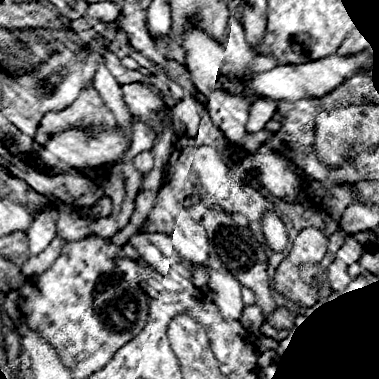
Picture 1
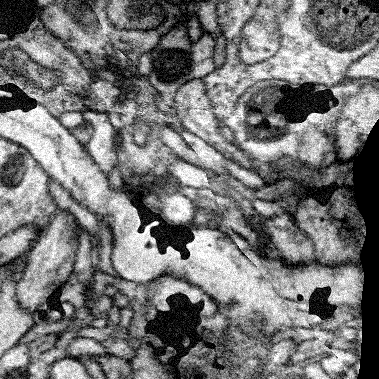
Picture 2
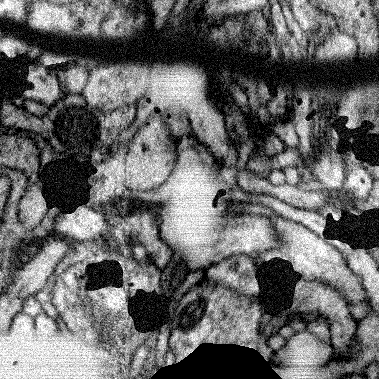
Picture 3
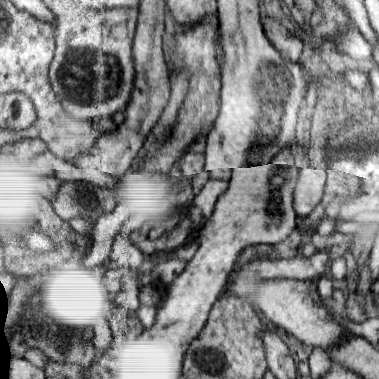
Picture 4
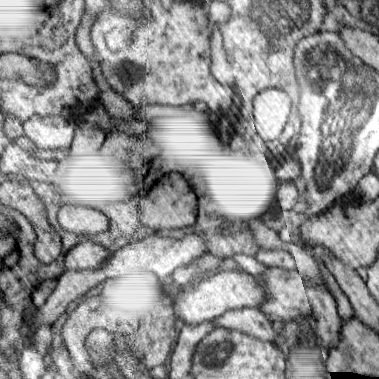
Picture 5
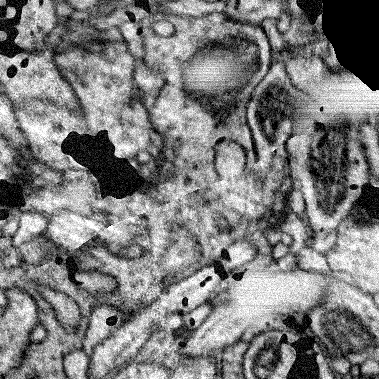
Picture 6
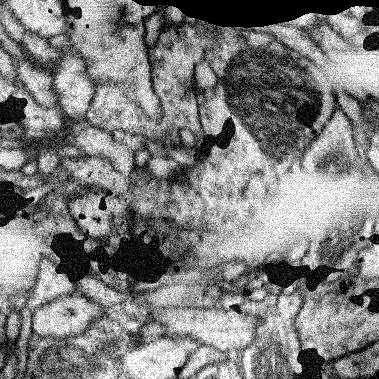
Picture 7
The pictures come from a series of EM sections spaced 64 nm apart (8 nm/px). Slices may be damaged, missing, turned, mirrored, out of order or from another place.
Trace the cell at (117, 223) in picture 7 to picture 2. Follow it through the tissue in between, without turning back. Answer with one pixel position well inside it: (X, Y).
(194, 110)

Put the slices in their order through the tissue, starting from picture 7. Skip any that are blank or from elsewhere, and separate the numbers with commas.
7, 6, 5, 3, 1, 2, 4

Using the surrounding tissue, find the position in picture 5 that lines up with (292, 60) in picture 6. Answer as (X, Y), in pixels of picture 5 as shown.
(356, 33)

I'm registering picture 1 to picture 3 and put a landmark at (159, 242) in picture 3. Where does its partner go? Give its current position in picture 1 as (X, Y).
(252, 117)

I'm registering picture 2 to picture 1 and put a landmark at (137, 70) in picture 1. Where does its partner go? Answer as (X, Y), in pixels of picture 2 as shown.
(118, 284)

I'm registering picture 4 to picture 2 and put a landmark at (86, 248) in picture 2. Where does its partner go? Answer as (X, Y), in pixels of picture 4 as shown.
(263, 265)

